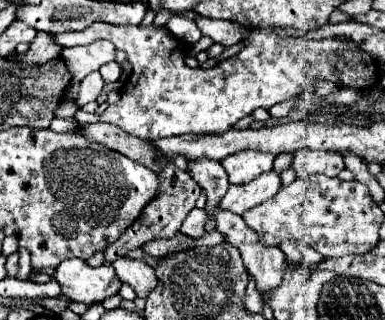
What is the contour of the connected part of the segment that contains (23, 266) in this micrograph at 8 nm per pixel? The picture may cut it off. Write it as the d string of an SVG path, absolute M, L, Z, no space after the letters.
M20 248L20 272L18 272L18 278L20 280L26 280L28 274L32 270L32 264L30 264L30 252L26 252L24 248Z

